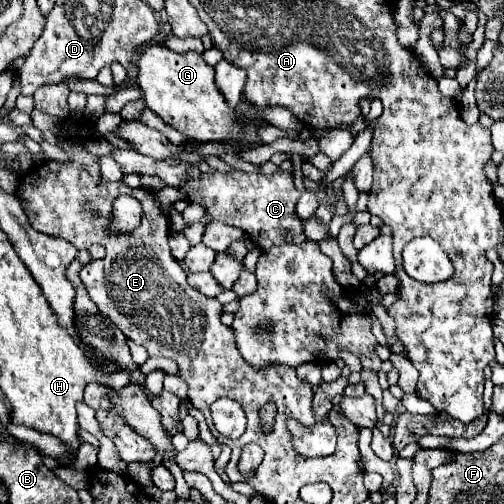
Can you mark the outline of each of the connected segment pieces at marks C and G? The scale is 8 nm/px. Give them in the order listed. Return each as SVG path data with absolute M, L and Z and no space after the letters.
M234 172L234 174L204 174L200 182L188 182L178 188L188 202L200 204L206 208L204 222L224 222L244 230L250 240L260 248L268 250L276 244L300 244L306 242L304 234L304 220L296 214L296 200L298 190L292 182L292 172L278 172L274 176L264 174L248 174L248 172Z
M146 44L138 56L136 66L136 82L144 94L146 106L166 124L198 142L246 140L242 128L238 128L238 112L226 106L224 96L214 84L214 68L208 66L198 52L176 54L164 44Z

